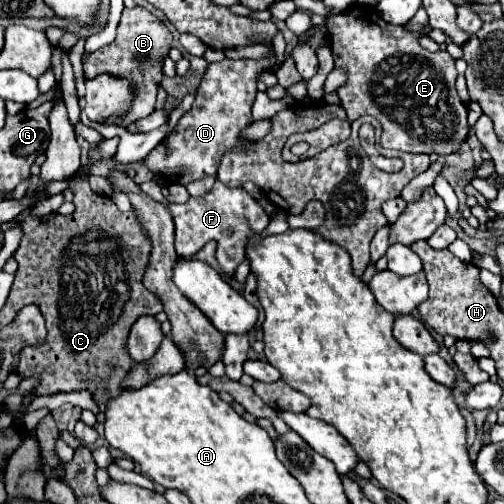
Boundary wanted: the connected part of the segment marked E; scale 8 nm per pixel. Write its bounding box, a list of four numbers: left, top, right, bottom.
[328,5,468,153]

